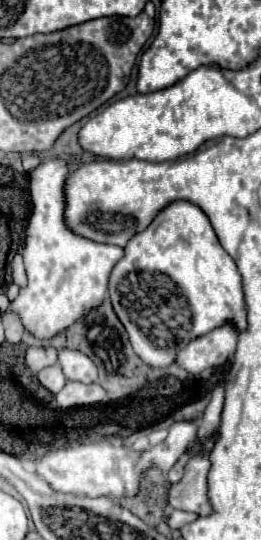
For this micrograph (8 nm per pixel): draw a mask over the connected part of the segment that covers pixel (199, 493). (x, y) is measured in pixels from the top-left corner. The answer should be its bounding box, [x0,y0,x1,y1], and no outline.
[168,455,210,515]

